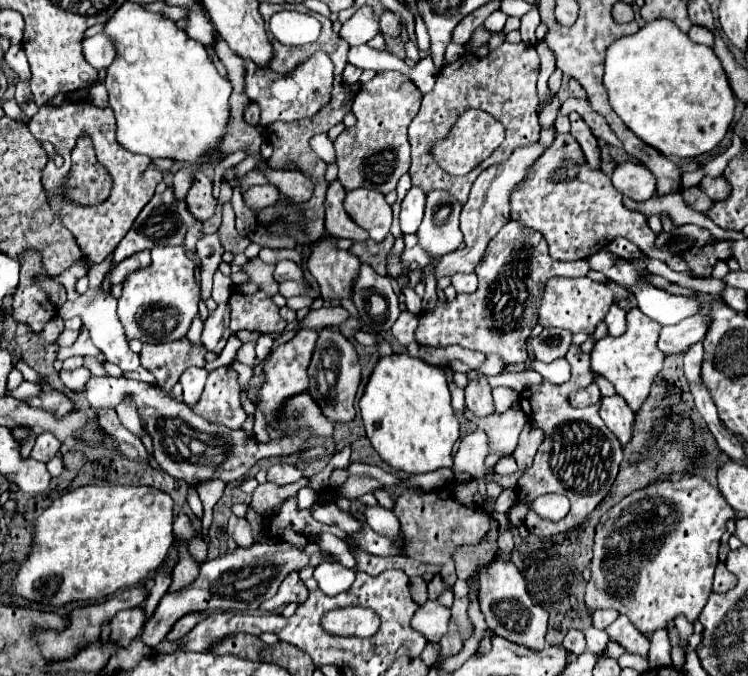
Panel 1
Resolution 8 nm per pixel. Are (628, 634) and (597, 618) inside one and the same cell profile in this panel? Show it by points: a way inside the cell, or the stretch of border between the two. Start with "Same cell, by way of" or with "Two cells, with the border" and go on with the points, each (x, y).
Two cells, with the border (606, 630), (614, 621), (616, 621), (616, 619), (622, 613)

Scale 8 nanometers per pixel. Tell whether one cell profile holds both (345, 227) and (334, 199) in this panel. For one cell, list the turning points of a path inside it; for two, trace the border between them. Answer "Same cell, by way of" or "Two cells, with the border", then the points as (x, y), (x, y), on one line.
Same cell, by way of (335, 214)

